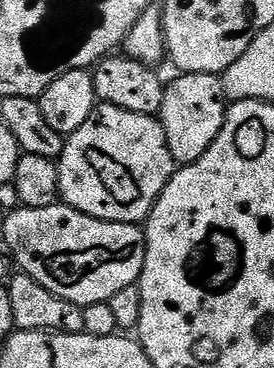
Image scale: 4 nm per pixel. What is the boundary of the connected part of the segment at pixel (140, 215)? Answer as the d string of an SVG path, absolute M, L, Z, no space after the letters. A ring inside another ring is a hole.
M99 103L94 113L71 136L65 137L66 145L58 157L58 195L69 206L88 214L117 224L141 225L154 209L154 203L160 198L164 186L174 177L176 165L168 150L166 135L161 119L132 114L120 110L120 106Z

